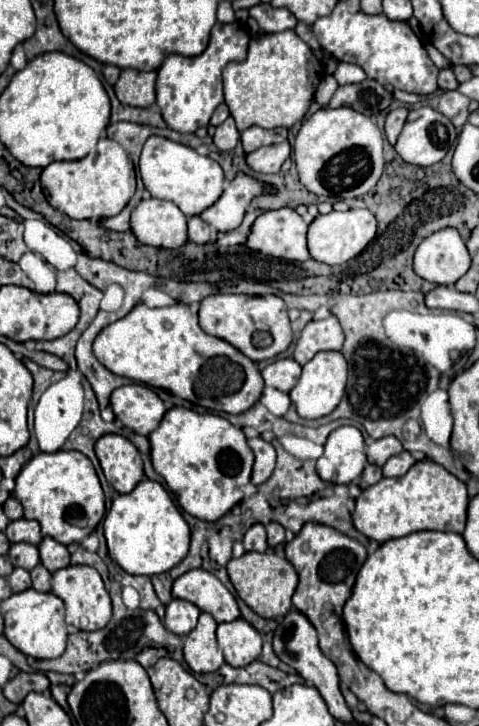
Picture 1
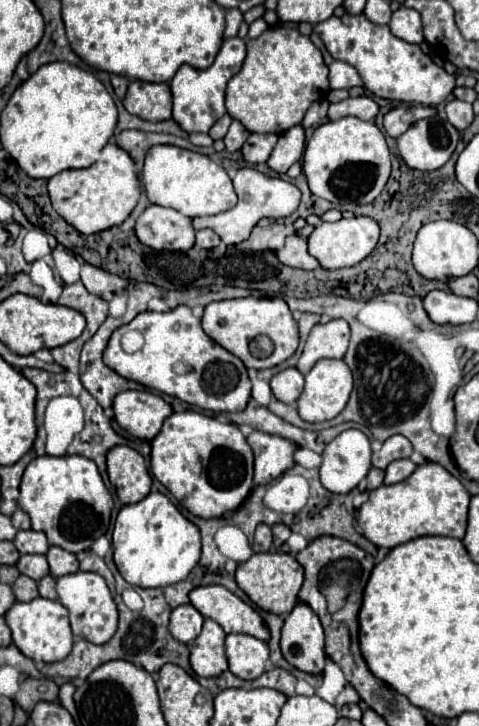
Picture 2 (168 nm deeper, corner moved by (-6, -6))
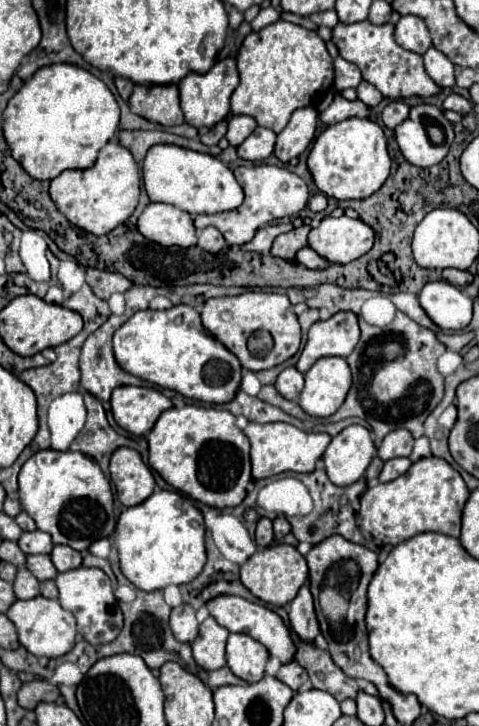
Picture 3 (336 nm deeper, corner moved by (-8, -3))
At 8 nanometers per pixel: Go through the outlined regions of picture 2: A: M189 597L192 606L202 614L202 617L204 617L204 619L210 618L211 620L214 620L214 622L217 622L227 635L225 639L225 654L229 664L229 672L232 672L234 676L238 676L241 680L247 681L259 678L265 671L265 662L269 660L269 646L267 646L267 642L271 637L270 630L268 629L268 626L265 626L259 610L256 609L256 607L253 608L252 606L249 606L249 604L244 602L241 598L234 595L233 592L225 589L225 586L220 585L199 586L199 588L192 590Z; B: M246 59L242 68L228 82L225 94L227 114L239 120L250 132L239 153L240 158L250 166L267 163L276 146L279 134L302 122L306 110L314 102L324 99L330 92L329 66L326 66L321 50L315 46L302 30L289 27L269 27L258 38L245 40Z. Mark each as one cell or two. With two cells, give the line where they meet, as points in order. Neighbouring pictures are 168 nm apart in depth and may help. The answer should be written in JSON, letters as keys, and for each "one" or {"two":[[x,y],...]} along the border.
{"A":{"two":[[226,634],[247,633],[266,643]]},"B":{"two":[[250,133],[272,132],[278,135]]}}

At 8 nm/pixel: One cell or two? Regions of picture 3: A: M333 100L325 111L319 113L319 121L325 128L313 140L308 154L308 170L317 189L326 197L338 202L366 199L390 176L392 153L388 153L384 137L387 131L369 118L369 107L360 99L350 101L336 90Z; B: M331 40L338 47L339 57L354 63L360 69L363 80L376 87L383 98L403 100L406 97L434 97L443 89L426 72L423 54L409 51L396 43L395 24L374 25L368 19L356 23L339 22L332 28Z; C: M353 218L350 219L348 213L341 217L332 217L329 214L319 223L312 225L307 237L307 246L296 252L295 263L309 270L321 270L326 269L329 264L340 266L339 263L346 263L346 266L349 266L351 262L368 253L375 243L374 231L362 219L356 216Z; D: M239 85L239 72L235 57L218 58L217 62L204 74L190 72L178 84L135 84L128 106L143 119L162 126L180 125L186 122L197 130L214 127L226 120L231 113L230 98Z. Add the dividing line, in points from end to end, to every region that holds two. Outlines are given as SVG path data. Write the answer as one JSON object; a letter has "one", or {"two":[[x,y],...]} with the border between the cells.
{"A":{"two":[[368,118],[350,116],[325,126]]},"B":"one","C":{"two":[[307,246],[315,250],[329,263]]},"D":{"two":[[177,84],[179,104],[185,121]]}}

